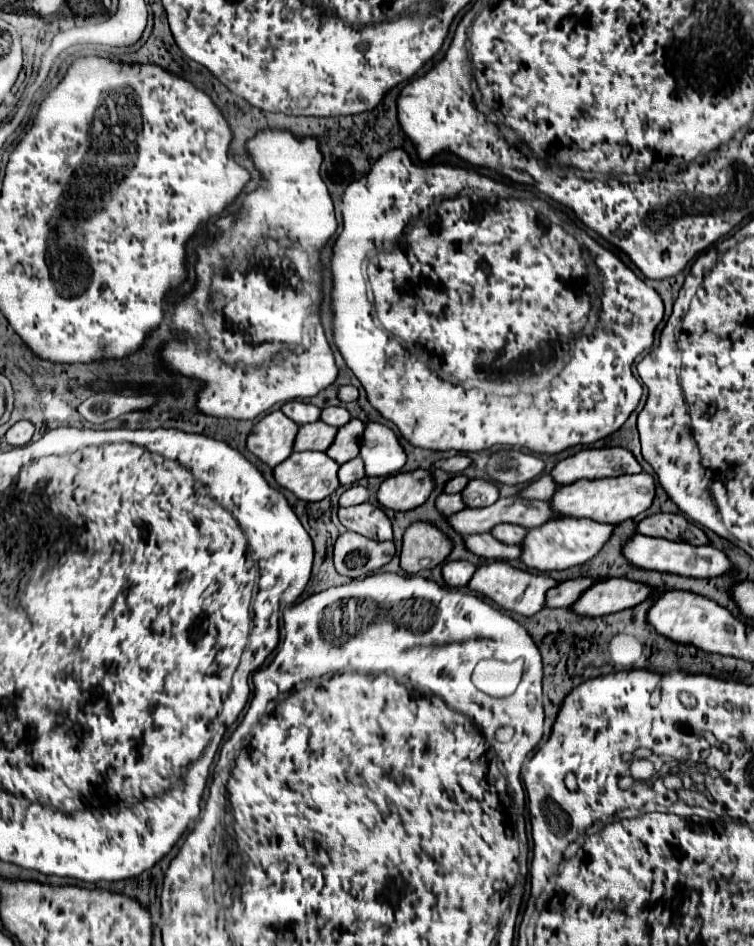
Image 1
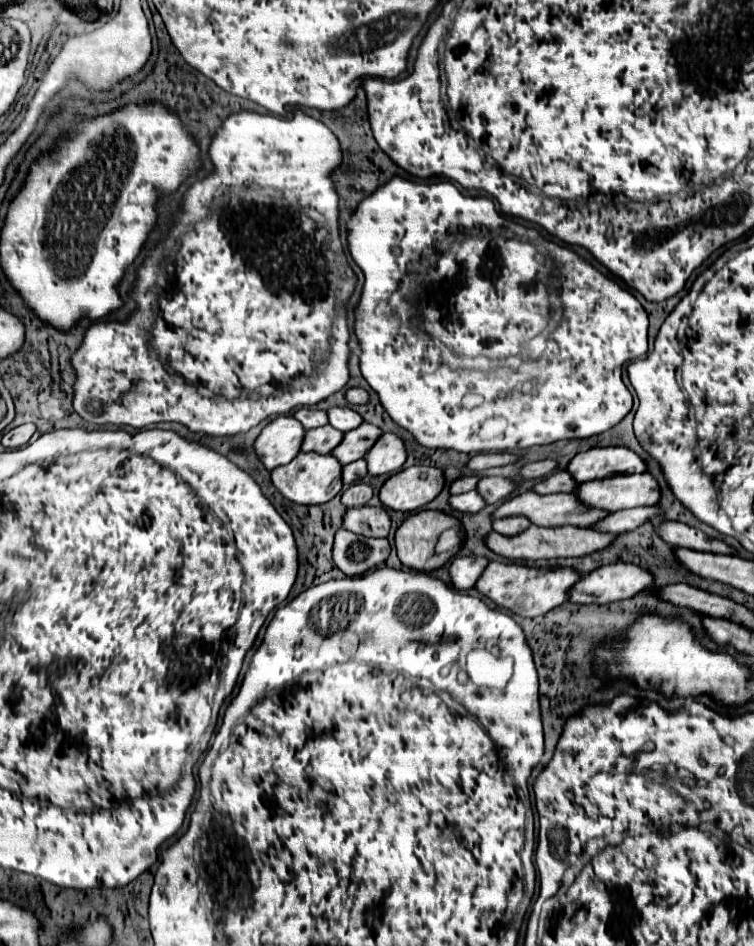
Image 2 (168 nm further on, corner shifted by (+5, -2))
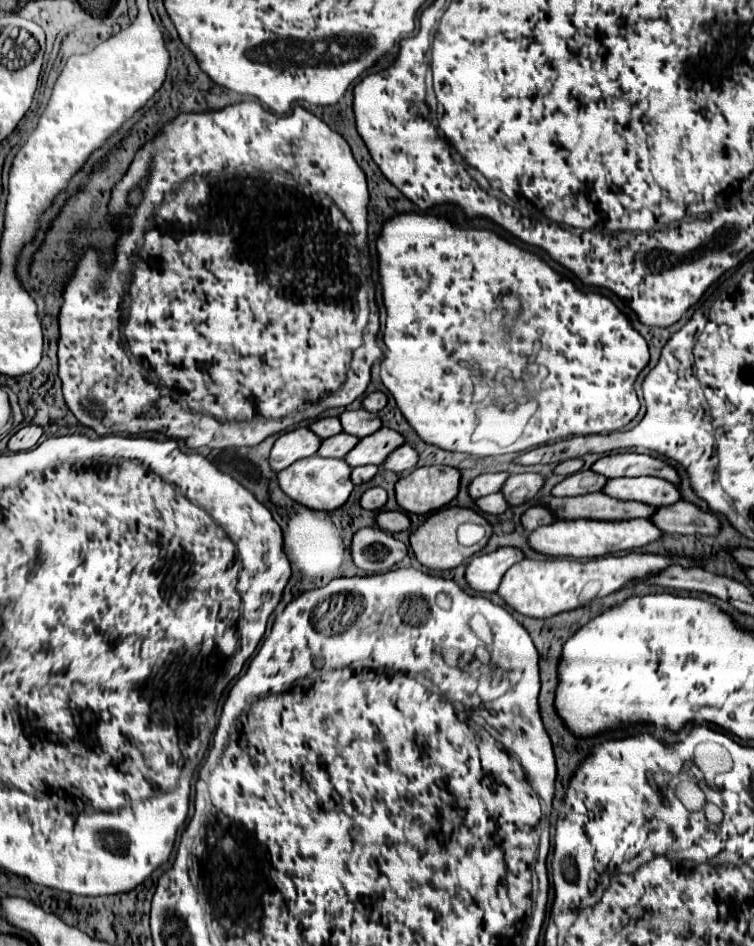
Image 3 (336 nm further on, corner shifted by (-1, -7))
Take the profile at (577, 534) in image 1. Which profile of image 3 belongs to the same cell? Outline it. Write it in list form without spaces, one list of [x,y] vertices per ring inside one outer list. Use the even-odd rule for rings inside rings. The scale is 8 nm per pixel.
[[[675,502],[667,508],[659,508],[651,518],[667,534],[703,534],[717,536],[721,532],[721,520],[713,512],[705,512],[691,502]]]

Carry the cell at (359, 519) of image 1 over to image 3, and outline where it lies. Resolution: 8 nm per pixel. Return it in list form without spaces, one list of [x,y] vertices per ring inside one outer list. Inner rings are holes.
[[[381,510],[381,512],[377,514],[377,524],[379,524],[383,530],[395,534],[395,532],[407,530],[407,528],[411,526],[411,518],[409,518],[409,514],[403,512],[403,510],[395,510],[395,512]]]

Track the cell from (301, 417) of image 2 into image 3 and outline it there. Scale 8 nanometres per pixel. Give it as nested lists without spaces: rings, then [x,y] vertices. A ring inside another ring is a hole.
[[[333,416],[321,418],[321,420],[313,422],[313,424],[311,424],[311,430],[313,430],[321,440],[325,440],[325,438],[329,438],[329,436],[335,436],[335,434],[343,432],[343,430],[341,430],[339,418],[333,418]]]

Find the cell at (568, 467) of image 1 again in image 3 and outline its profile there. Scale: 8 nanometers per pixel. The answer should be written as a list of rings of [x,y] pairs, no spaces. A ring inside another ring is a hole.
[[[625,452],[625,454],[611,454],[611,456],[603,456],[599,458],[591,470],[607,476],[607,478],[619,478],[619,476],[657,476],[663,480],[669,480],[671,484],[681,482],[677,470],[653,456],[647,454],[633,454],[633,452]]]

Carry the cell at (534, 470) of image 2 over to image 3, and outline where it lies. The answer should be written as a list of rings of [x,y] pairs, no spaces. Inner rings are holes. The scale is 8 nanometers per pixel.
[[[573,458],[573,460],[561,462],[561,464],[555,468],[555,472],[557,472],[557,474],[563,474],[563,476],[569,476],[569,474],[579,472],[581,468],[583,468],[583,460],[581,460],[581,458]]]

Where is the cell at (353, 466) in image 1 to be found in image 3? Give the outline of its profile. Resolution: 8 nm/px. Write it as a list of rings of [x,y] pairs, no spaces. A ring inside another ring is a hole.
[[[359,466],[359,468],[353,470],[351,478],[353,478],[353,484],[359,486],[361,482],[369,482],[375,474],[377,474],[377,472],[375,472],[375,466]]]

